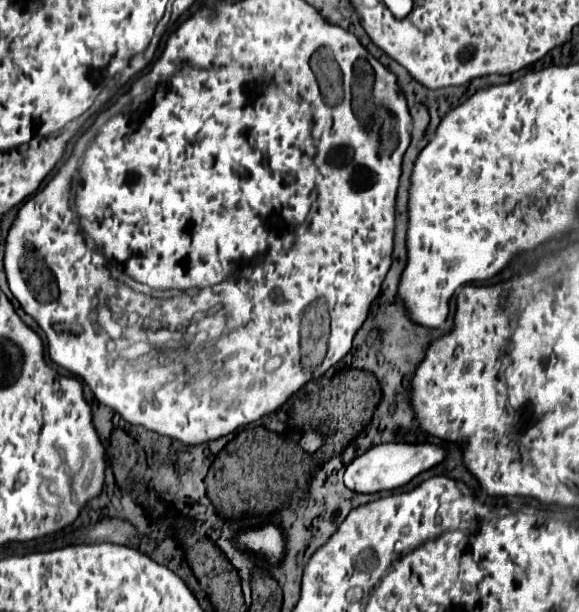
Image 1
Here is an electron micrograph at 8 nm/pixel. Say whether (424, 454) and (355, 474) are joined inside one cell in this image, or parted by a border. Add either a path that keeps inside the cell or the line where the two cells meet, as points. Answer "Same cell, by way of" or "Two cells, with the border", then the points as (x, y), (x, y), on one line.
Same cell, by way of (387, 476)

